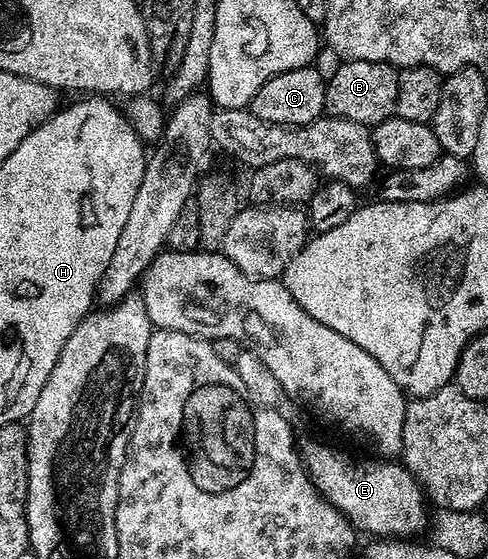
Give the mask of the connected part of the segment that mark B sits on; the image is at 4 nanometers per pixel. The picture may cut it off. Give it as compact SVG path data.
M343 60L333 78L326 83L325 110L330 117L353 120L362 126L374 128L395 114L399 70L388 62Z

